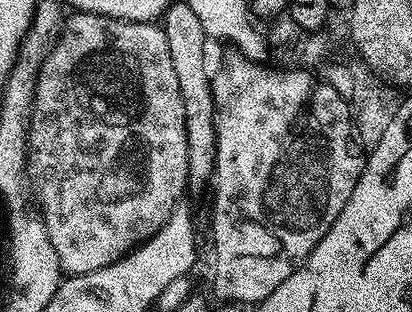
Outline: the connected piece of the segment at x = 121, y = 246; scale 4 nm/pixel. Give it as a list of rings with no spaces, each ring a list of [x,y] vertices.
[[[124,22],[119,26],[119,32],[107,40],[105,46],[101,46],[101,64],[89,64],[89,80],[67,80],[69,76],[69,68],[71,68],[71,54],[67,52],[67,48],[52,48],[45,63],[41,69],[41,76],[36,83],[36,102],[35,110],[38,115],[44,114],[45,120],[36,119],[30,123],[30,137],[32,147],[41,144],[41,150],[59,150],[57,144],[63,144],[59,150],[61,154],[57,156],[61,164],[67,164],[67,154],[71,154],[75,150],[79,166],[87,162],[87,168],[83,172],[73,170],[73,184],[79,186],[79,204],[77,208],[65,208],[65,200],[67,198],[59,198],[57,208],[49,212],[49,221],[45,224],[49,235],[51,236],[51,244],[55,244],[55,252],[61,261],[61,269],[66,275],[74,274],[90,274],[96,270],[101,270],[105,266],[112,266],[118,261],[119,257],[127,248],[132,247],[142,241],[143,236],[152,235],[154,231],[161,227],[162,223],[169,219],[169,214],[173,211],[174,206],[182,201],[181,193],[185,190],[185,185],[191,182],[191,171],[189,161],[187,160],[187,128],[185,127],[185,105],[183,104],[183,92],[179,90],[179,76],[175,74],[175,67],[171,64],[171,48],[167,48],[167,36],[162,32],[160,25],[153,22]]]

